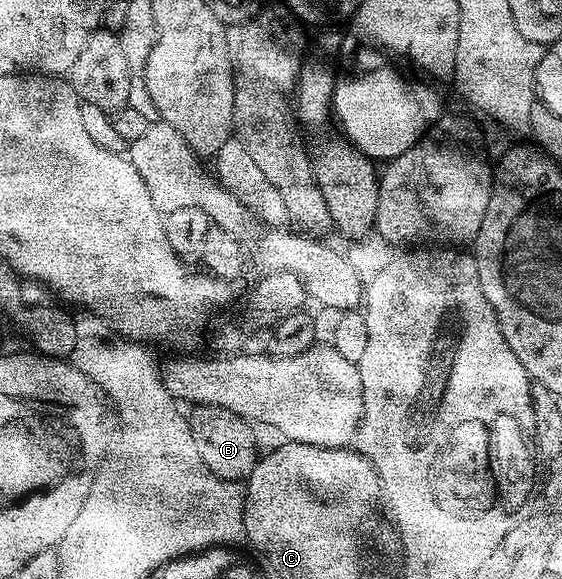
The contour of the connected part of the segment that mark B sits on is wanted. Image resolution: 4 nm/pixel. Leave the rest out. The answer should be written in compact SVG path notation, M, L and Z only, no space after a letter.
M191 406L187 423L197 456L201 456L205 468L209 468L213 476L234 482L243 482L250 476L261 457L261 449L255 443L256 427L252 423L220 406Z

